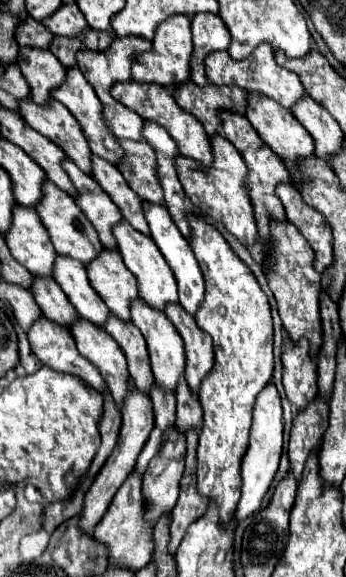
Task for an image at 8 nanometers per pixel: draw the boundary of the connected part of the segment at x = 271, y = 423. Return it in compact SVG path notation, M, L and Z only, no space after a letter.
M268 383L266 389L262 391L262 395L258 395L258 399L256 399L250 441L248 441L246 455L242 459L242 497L238 501L238 509L234 513L238 523L260 509L262 499L274 481L274 475L276 475L278 463L280 463L280 455L282 455L282 427L284 427L284 421L282 421L280 395L278 395L274 383Z

